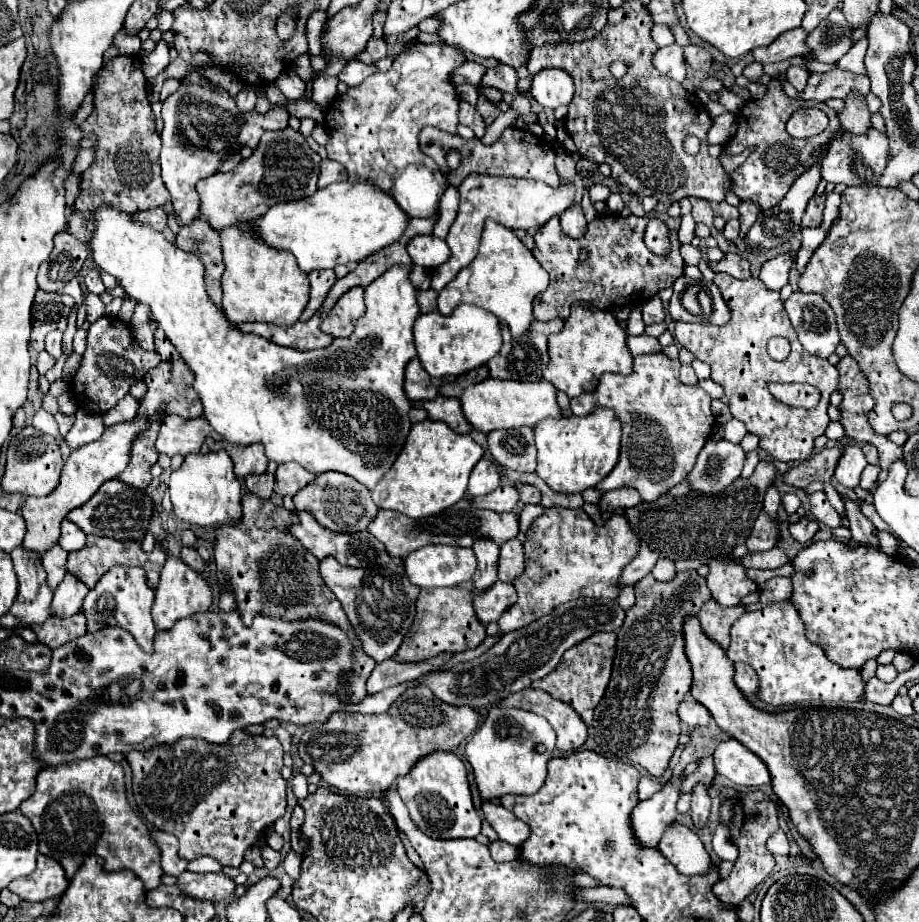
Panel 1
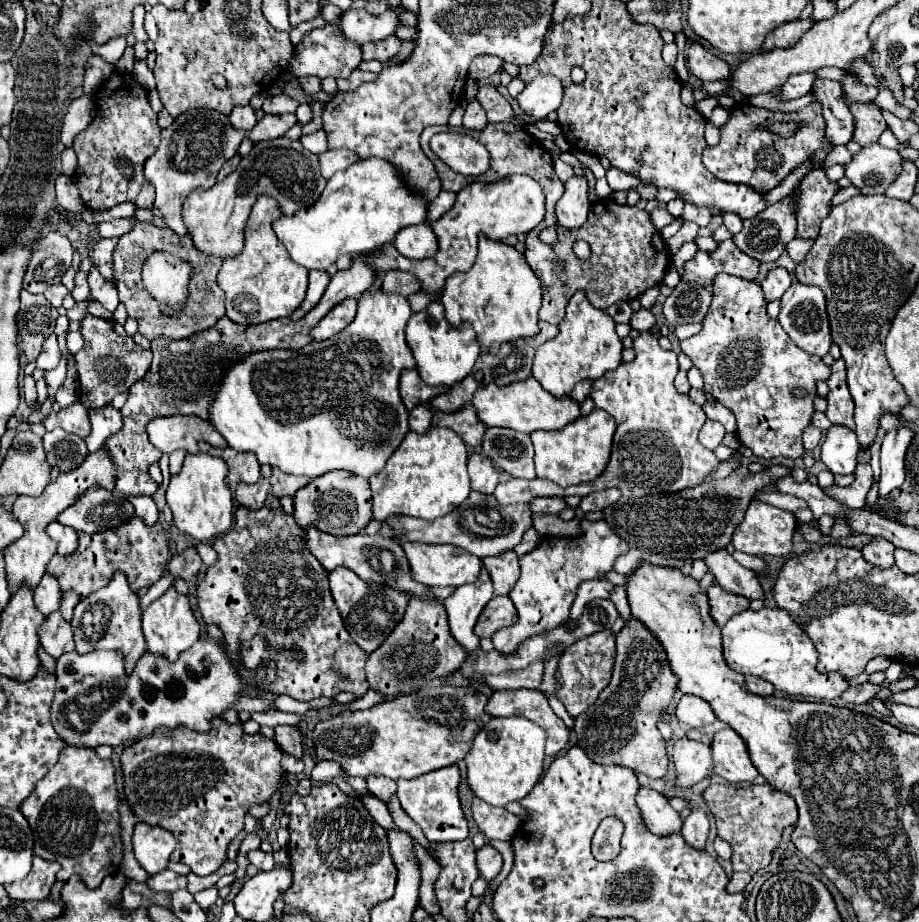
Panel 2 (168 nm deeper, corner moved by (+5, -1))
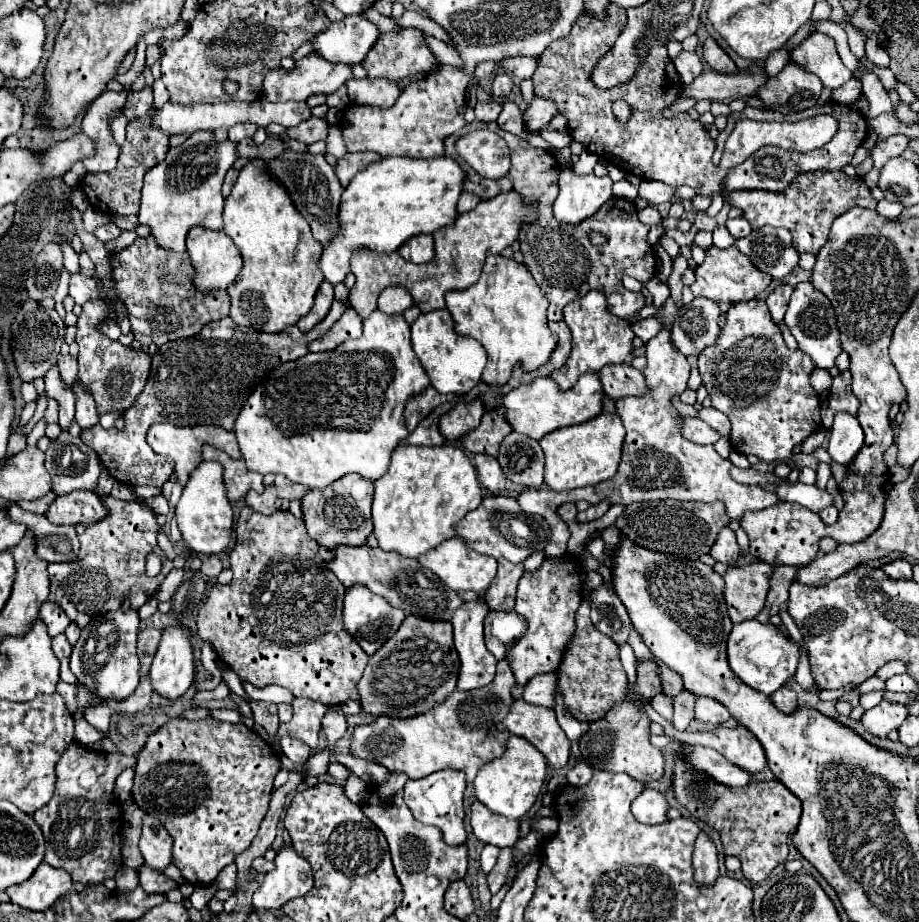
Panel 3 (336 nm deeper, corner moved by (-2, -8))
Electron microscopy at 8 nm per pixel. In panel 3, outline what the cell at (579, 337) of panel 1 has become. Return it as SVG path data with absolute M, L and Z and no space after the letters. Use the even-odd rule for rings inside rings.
M598 290L588 292L576 302L570 302L564 308L564 322L572 330L572 354L560 370L554 370L554 374L550 374L550 378L558 382L560 390L570 390L584 372L600 372L606 364L622 364L632 352L634 332L630 324L608 312L606 296Z

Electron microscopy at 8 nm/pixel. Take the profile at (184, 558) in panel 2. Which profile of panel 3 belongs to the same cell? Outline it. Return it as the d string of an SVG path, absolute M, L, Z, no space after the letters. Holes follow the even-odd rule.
M204 556L200 572L204 576L208 576L208 578L216 578L222 572L222 564L220 564L220 560L216 556Z

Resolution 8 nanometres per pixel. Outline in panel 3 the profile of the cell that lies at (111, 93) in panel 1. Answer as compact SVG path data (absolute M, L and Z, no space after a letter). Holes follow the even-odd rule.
M148 116L130 122L126 142L120 148L118 166L106 174L100 174L100 172L86 174L86 178L82 180L82 190L88 196L90 206L104 212L104 214L120 214L120 216L138 214L142 178L152 166L160 164L166 158L166 152L168 152L168 136L162 134L160 130L152 128L148 122Z

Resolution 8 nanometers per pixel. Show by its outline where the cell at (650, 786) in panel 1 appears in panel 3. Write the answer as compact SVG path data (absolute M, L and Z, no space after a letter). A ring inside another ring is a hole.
M644 788L642 794L638 794L638 798L634 798L632 804L632 814L638 822L642 824L662 824L666 822L666 798L652 788Z

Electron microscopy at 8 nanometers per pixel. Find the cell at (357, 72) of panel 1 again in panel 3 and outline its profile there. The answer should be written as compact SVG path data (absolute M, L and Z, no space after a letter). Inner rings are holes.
M376 78L376 80L354 80L346 82L348 86L348 96L352 104L358 106L376 106L376 108L390 108L398 100L398 94L402 92L396 82Z

